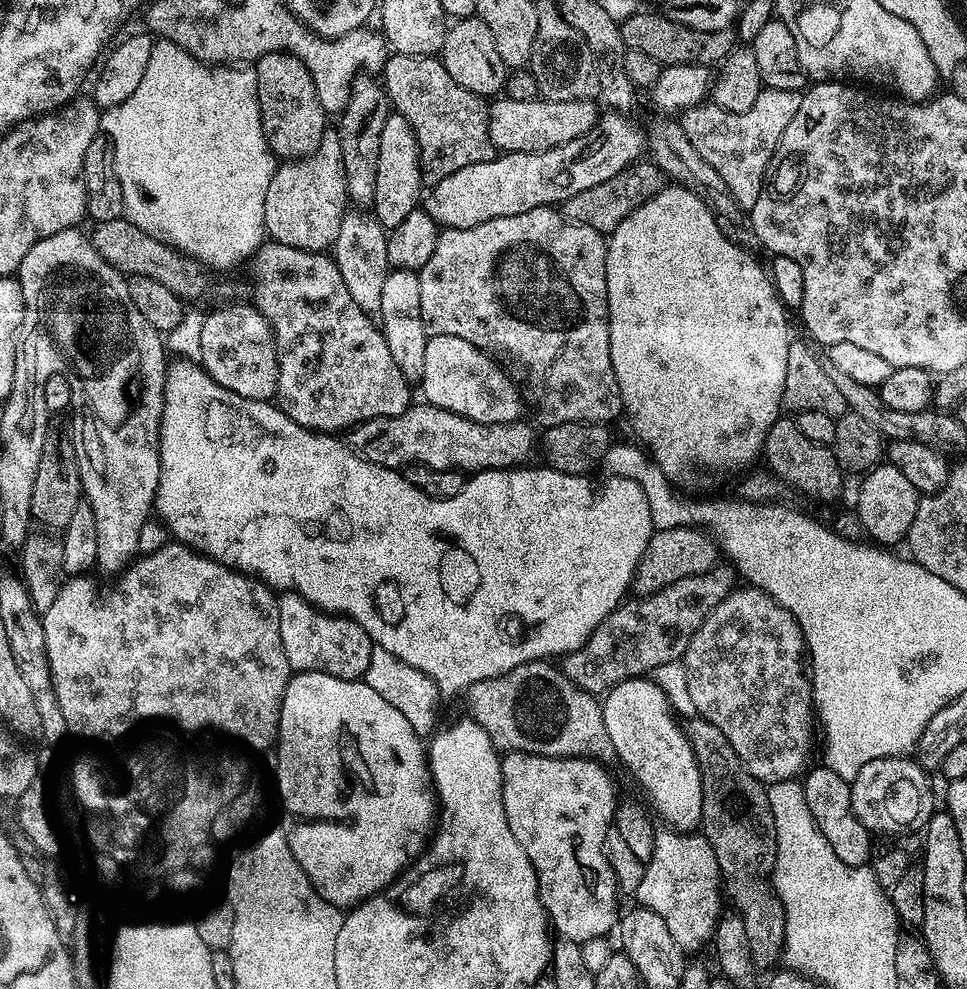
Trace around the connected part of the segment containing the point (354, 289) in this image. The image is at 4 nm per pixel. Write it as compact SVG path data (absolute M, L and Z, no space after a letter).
M349 210L338 226L338 238L334 245L334 259L350 290L350 298L358 302L365 312L375 313L382 306L382 282L386 282L390 271L388 262L388 232L368 210Z

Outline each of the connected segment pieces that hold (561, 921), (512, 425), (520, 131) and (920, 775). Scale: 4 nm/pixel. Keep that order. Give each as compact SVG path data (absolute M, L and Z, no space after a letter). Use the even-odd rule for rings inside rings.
M510 752L507 753L500 761L500 769L502 770L502 806L506 810L506 822L510 826L510 830L514 834L514 838L518 838L518 846L522 846L522 850L526 850L526 858L530 858L530 862L536 871L538 878L538 890L540 891L540 900L544 904L544 911L550 921L551 927L561 939L570 941L578 941L580 943L588 943L592 940L599 940L607 937L608 932L617 927L619 921L619 911L616 912L618 906L618 898L620 898L619 888L614 878L613 870L607 858L604 856L605 836L609 829L613 827L616 813L618 810L618 801L616 802L616 788L613 780L608 777L608 772L603 763L595 758L585 758L583 756L539 756L538 754L530 754L529 752Z
M416 402L400 416L374 418L356 425L347 433L346 443L363 460L397 470L403 469L405 464L425 464L438 470L455 468L465 474L495 468L523 468L535 461L532 459L540 444L537 425L527 424L526 420L483 424L427 402Z
M496 98L488 104L488 133L493 149L497 153L541 152L574 138L582 138L586 130L595 126L598 119L597 105L591 100L571 100L558 102L537 98L532 101L518 102L509 98Z
M907 755L874 758L874 762L866 762L866 766L862 766L862 770L858 770L858 774L850 782L852 809L858 822L866 826L869 834L877 837L919 833L926 827L937 807L928 776L929 773Z

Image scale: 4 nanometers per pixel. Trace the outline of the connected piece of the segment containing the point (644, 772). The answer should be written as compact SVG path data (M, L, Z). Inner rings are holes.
M637 678L623 680L608 689L602 703L606 718L606 734L610 734L615 759L620 759L628 767L629 774L644 787L645 794L652 799L653 806L665 820L664 824L669 829L681 833L691 833L699 829L702 818L702 778L698 762L694 758L692 744L688 741L687 731L676 721L667 694L652 681L652 678Z

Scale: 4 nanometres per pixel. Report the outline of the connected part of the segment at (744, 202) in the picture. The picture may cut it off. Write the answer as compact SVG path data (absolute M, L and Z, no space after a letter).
M761 87L758 102L754 102L754 106L750 106L750 110L742 114L727 112L706 102L689 109L683 115L683 130L695 150L718 170L718 174L726 182L729 194L743 210L752 209L754 202L758 202L758 194L762 194L764 189L768 163L776 153L782 133L786 126L790 126L794 113L798 110L800 97L800 92Z

